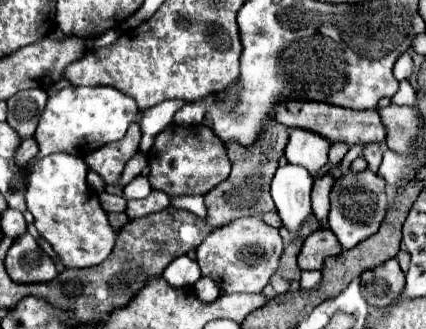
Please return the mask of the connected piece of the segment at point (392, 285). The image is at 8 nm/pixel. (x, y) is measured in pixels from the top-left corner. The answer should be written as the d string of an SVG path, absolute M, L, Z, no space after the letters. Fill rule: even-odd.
M396 258L362 274L362 296L370 306L388 306L402 294L402 290L404 272Z

